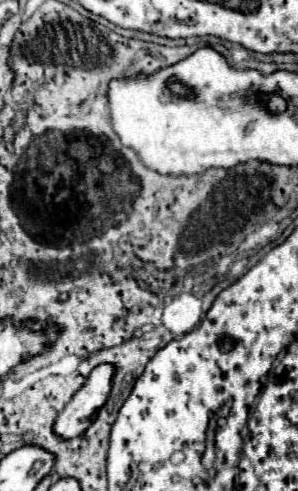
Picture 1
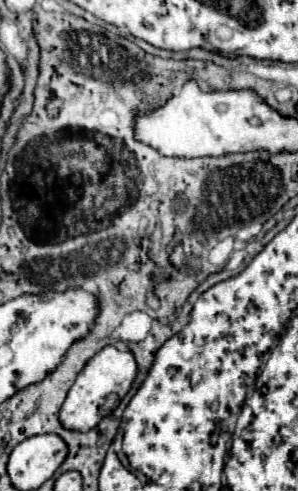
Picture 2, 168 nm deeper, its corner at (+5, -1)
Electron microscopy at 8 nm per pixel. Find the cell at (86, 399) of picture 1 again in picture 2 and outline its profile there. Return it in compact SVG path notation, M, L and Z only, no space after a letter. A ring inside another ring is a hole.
M104 346L96 356L92 356L86 362L84 370L78 374L74 386L66 396L66 402L60 410L60 420L64 428L78 432L92 430L102 418L110 416L112 410L118 406L118 402L126 396L132 382L136 380L136 372L138 372L138 364L130 350L122 352L114 346Z

